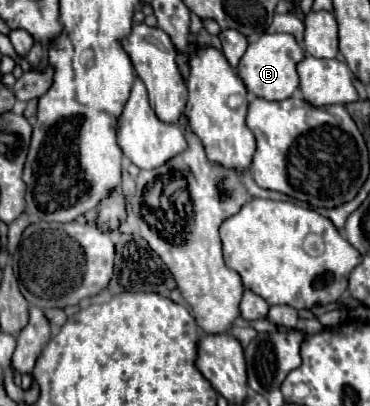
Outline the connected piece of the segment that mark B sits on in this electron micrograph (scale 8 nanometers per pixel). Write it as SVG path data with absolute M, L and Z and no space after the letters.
M262 34L258 42L248 46L236 72L242 78L246 90L252 92L254 96L264 98L264 100L286 100L298 88L296 64L302 58L304 54L298 42L290 34Z

